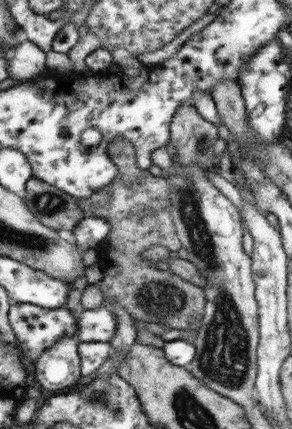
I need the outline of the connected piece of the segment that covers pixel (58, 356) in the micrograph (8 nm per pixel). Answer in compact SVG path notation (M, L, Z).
M64 336L38 356L33 382L47 393L72 389L81 377L80 339Z

